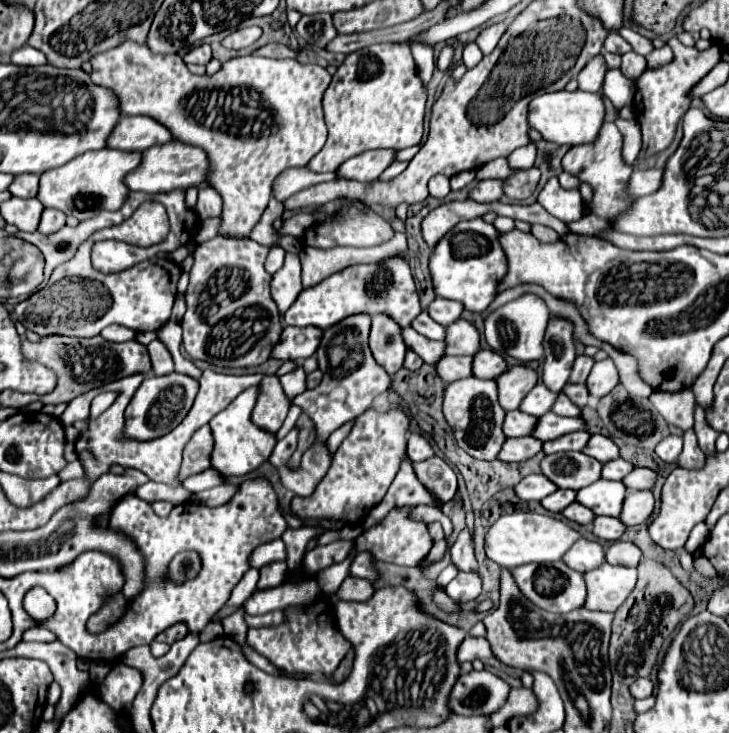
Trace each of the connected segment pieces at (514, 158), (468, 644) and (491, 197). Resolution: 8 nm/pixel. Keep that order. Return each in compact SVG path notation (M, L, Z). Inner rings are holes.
M527 144L514 150L507 158L511 168L526 170L534 166L537 158L535 144Z
M467 636L465 642L459 646L457 650L457 658L459 662L473 662L473 660L489 660L489 658L495 658L489 642L485 638L473 638L473 636Z
M483 180L473 188L469 198L477 202L497 202L505 196L503 186L505 186L505 180Z

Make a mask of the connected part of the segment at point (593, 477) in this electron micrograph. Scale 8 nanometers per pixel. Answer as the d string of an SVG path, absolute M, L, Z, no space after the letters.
M557 452L541 460L543 474L559 488L581 490L601 478L601 462L583 452Z

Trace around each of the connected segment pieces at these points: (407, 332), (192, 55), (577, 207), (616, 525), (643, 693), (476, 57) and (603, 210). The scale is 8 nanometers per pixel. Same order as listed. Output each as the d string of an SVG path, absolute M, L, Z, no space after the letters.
M403 328L403 340L405 340L407 348L417 352L423 358L423 362L427 362L427 364L437 364L437 360L441 360L441 356L445 356L445 342L429 340L429 338L417 334L413 328Z
M199 46L199 48L193 48L191 52L185 54L183 58L187 64L201 64L201 66L207 66L209 60L211 60L211 48L209 46Z
M557 176L545 184L537 200L549 214L559 216L559 220L579 220L583 216L583 198L577 190L563 190Z
M595 516L593 520L593 534L601 540L619 540L625 532L625 524L619 522L619 518L609 518L609 516Z
M639 678L639 680L631 686L631 694L633 694L635 698L647 698L647 696L653 694L653 690L655 690L655 686L653 686L653 680L651 680L651 678Z
M475 42L465 44L465 50L463 50L463 64L467 66L467 70L471 70L481 58L483 58L483 54L481 54L481 50L477 48Z
M605 122L601 126L601 134L595 142L583 144L583 146L573 146L563 156L563 170L593 188L593 198L589 204L591 212L595 212L595 216L607 220L607 224L609 224L607 230L597 232L597 238L601 238L601 240L605 240L605 232L613 232L613 218L617 214L621 214L621 210L625 210L625 206L629 206L629 202L635 198L633 194L629 194L629 178L633 174L633 166L625 164L623 156L621 156L621 146L623 146L621 132L617 130L617 126L613 122Z

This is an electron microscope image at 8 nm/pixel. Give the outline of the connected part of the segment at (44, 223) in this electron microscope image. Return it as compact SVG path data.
M45 208L43 216L41 216L41 224L39 224L39 232L43 234L53 234L57 230L61 230L65 226L67 216L61 210L53 210L53 208Z

